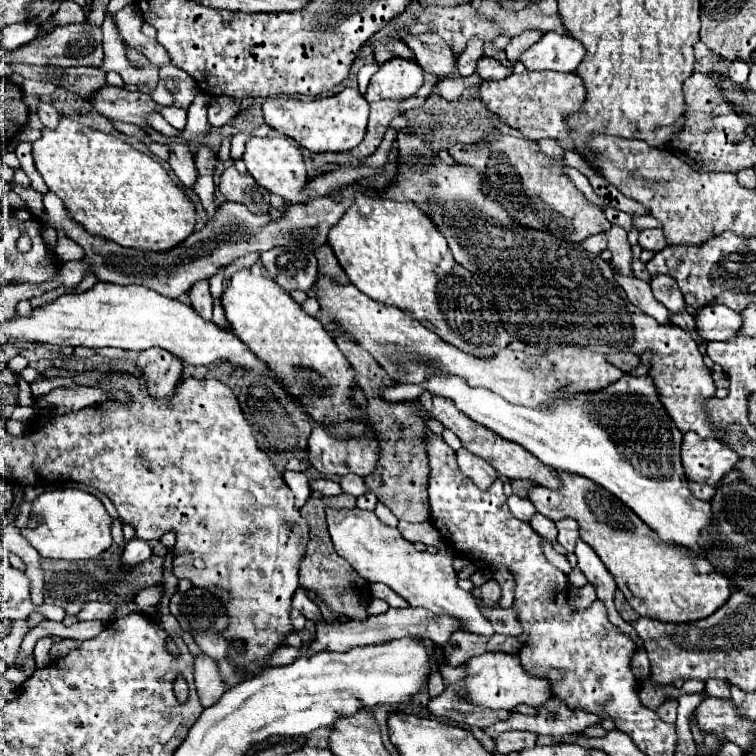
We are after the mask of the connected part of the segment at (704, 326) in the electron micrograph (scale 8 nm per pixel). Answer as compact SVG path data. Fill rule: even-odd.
M707 305L697 313L695 325L703 341L727 341L739 333L741 317L725 305Z

